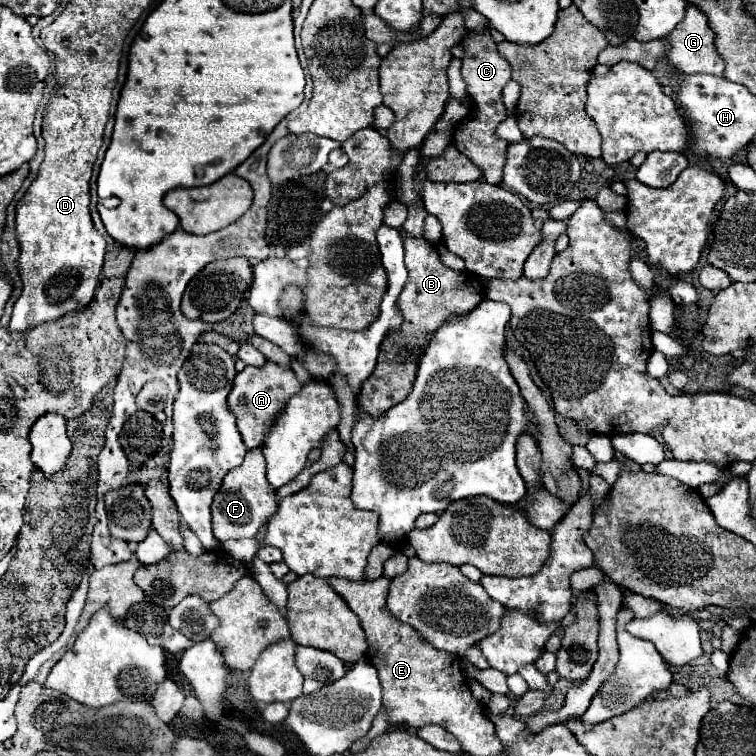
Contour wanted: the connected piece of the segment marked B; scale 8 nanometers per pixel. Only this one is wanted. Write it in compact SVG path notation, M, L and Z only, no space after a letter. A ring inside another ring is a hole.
M390 203L384 209L384 223L398 229L404 235L404 255L406 255L406 269L408 269L408 281L406 287L400 293L398 307L404 315L404 323L398 331L390 333L386 341L380 347L378 365L374 373L362 383L360 395L358 395L358 409L380 417L390 407L394 407L398 401L404 401L408 391L412 389L414 375L418 369L418 357L422 355L424 347L430 341L430 333L434 333L450 315L454 313L468 313L472 311L484 297L484 285L478 281L476 275L470 273L458 273L448 269L442 261L438 251L432 243L426 239L410 237L402 231L402 223L406 221L406 205L404 203Z

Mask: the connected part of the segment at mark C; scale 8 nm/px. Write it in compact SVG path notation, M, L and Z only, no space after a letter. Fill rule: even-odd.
M468 31L462 37L460 45L464 47L462 77L466 81L466 91L476 107L468 117L464 117L460 123L456 123L452 143L462 155L466 155L474 165L478 165L482 169L482 173L486 175L486 181L490 185L496 185L502 181L502 169L504 169L504 161L506 161L508 143L504 139L496 137L494 131L496 131L498 123L508 117L506 107L502 103L502 89L510 81L510 65L496 51L496 43L494 43L490 31L484 31L484 33Z

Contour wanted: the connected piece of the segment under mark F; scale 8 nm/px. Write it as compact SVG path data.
M252 449L246 453L242 465L230 469L226 473L220 491L214 495L212 503L212 529L214 537L224 543L228 539L244 539L254 537L258 529L276 513L278 501L276 491L266 479L266 461L260 449Z

